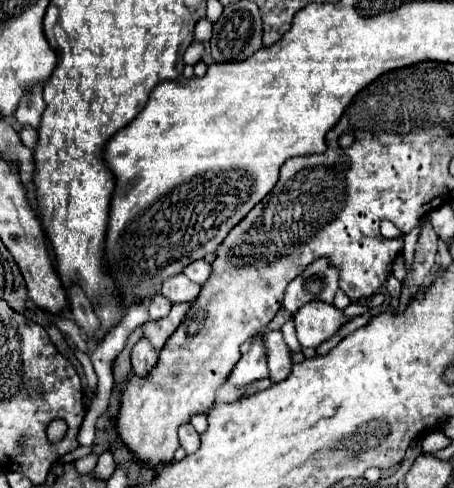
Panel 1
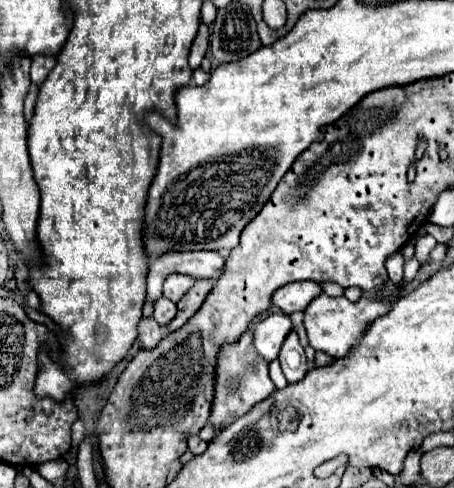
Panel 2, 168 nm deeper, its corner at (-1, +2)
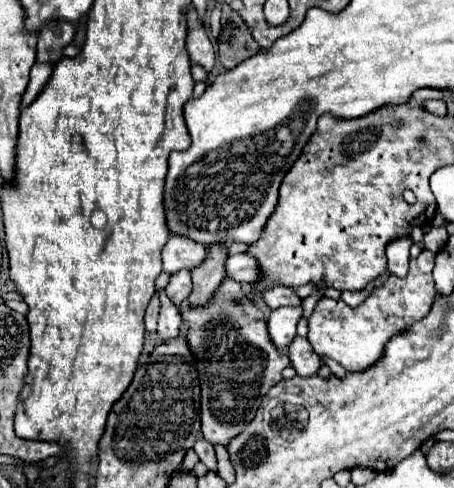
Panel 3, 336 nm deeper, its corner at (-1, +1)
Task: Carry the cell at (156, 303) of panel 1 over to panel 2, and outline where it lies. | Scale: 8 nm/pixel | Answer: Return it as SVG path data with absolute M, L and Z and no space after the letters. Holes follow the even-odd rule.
M161 296L157 302L155 302L155 312L153 312L153 318L159 322L159 326L165 326L169 324L173 318L175 318L175 302L167 300L165 296Z

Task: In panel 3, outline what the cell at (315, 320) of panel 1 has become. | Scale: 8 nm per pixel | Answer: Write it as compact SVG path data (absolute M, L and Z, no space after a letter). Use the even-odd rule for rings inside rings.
M421 251L417 259L409 261L409 273L405 279L389 275L387 281L375 287L371 295L357 307L349 307L341 299L323 297L309 317L307 339L313 345L315 353L337 361L349 373L359 373L375 365L383 357L385 345L393 335L409 329L413 323L421 321L429 313L437 295L431 279L433 265L435 253Z

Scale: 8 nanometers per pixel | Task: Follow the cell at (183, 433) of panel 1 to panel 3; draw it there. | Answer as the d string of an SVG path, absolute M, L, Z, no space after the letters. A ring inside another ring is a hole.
M199 439L193 449L197 451L199 459L207 465L209 471L217 471L217 457L215 457L215 447L213 445L209 445L205 439Z

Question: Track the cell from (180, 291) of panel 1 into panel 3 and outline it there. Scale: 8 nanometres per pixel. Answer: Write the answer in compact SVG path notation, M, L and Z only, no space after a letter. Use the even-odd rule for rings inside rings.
M181 269L171 275L171 281L167 285L167 297L179 307L191 293L191 275L189 269Z

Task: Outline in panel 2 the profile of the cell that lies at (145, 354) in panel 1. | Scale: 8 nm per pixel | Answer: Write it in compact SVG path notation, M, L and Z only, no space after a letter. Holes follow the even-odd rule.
M143 318L139 322L139 342L143 350L153 350L161 338L163 338L163 330L153 318Z

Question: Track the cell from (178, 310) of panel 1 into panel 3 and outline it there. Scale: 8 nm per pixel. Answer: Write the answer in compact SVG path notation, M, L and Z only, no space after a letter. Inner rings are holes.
M217 243L207 247L207 257L201 265L191 269L193 291L189 295L189 305L207 305L215 289L225 279L225 261L227 261L227 243Z

